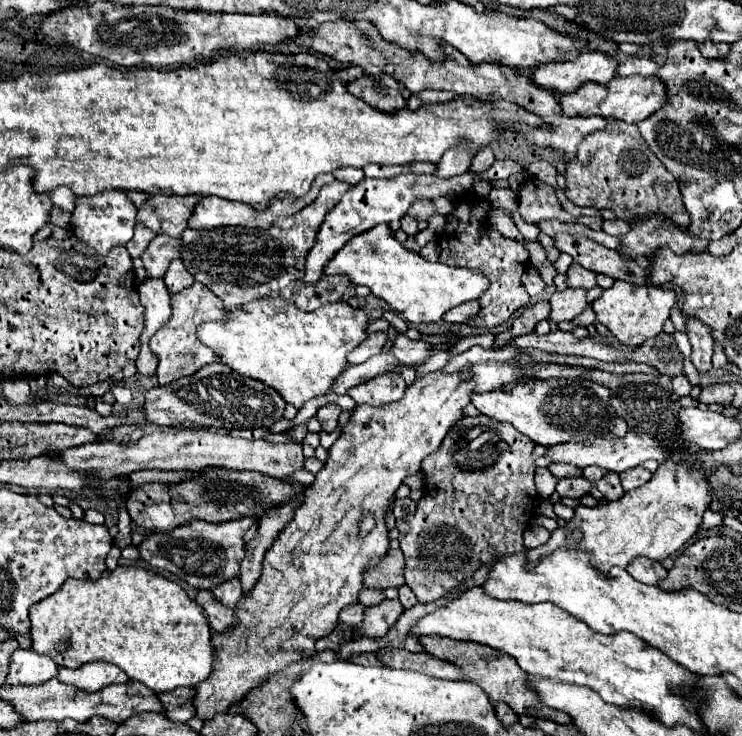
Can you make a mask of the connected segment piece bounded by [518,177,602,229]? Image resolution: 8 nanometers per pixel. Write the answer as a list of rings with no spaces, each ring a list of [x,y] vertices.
[[[526,177],[520,193],[518,193],[520,215],[526,223],[540,223],[546,219],[558,219],[564,223],[582,223],[592,229],[600,229],[600,217],[572,217],[564,211],[556,197],[556,189],[536,177]]]

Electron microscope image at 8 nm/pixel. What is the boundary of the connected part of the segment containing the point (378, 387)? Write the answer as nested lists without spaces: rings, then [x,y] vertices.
[[[384,373],[378,375],[366,383],[360,383],[352,389],[348,389],[348,395],[356,401],[356,405],[384,405],[392,403],[396,399],[402,399],[406,389],[406,381],[400,375]]]

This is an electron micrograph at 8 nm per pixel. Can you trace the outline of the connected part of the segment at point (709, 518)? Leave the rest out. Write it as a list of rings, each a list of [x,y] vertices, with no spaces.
[[[708,509],[704,513],[704,521],[700,525],[700,531],[708,531],[708,529],[714,529],[722,523],[722,519],[725,519],[725,515],[720,515],[720,513],[714,513],[714,511]]]

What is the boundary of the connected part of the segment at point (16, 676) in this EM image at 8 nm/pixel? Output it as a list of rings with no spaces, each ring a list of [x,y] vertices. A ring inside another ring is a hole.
[[[16,649],[10,659],[10,671],[6,675],[8,685],[40,685],[58,675],[56,663],[48,655],[40,655],[30,649]]]

